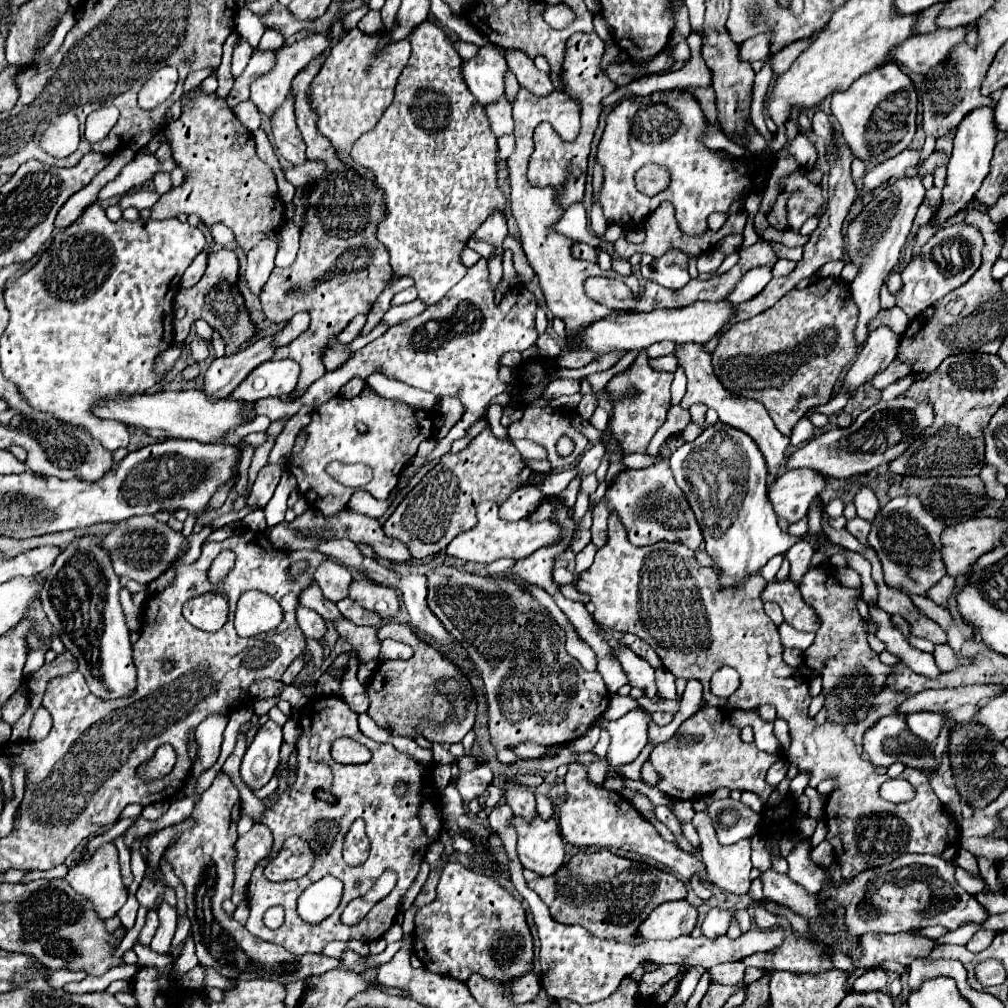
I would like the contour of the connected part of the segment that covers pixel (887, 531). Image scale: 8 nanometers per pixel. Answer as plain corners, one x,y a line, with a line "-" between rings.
917,496
893,498
877,512
867,542
883,564
885,582
889,588
925,596
925,592
945,576
945,564
941,562
943,528
945,524
927,512

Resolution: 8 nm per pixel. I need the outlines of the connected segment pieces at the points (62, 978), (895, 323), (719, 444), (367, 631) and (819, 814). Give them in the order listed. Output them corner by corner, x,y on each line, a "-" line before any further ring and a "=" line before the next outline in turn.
61,968
61,970
55,970
51,976
49,976
49,985
51,988
58,990
62,989
67,982
79,982
87,976
87,972
73,972
73,970
67,970
67,968
=
897,306
891,308
891,310
883,310
883,312
879,314
879,318
885,318
885,322
889,322
891,328
901,328
901,332
903,332
903,328
909,326
907,314
905,314
901,308
897,308
=
717,422
715,426
705,428
695,442
683,444
671,454
671,470
675,474
679,488
689,498
689,504
701,526
701,532
705,538
705,552
713,558
713,568
719,574
721,588
737,588
749,576
757,574
773,556
785,554
795,542
799,542
802,538
807,539
815,550
819,548
821,542
829,541
825,533
821,533
816,538
809,533
799,537
791,536
779,528
777,516
773,508
769,506
769,498
767,498
765,458
761,458
757,444
747,434
741,434
741,430
733,430
731,426
725,426
723,422
=
343,618
333,622
335,624
335,630
339,632
341,638
345,638
353,650
359,654
359,658
363,662
369,662
369,660
377,660
379,656
379,638
377,638
377,632
371,632
371,628
363,628
363,626
357,626
353,624
351,620
=
808,786
805,789
805,794
810,799
810,807
807,815
816,820
820,820
824,816
824,803
820,799
820,795
815,788

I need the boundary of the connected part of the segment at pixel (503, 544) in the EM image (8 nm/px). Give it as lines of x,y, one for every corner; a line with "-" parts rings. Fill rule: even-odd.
481,502
477,506
477,524
473,530
459,534
449,546
447,554
455,556
465,562
479,562
489,564
499,558
527,558
535,550
543,546
557,544
561,540
561,526
555,520
543,520
543,522
531,522
531,520
519,520
519,522
505,522
498,515
499,506
495,502

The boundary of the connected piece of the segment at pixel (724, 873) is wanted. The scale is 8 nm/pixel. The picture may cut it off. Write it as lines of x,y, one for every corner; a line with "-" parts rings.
697,812
693,818
701,840
701,860
709,870
713,884
731,892
747,894
751,888
751,838
745,838
733,846
721,846
713,838
713,828
705,812

